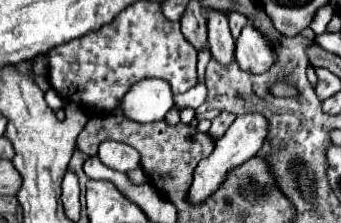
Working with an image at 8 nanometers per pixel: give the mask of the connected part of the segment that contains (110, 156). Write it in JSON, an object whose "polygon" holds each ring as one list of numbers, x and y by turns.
{"polygon":[[103,141,99,145,99,159,109,169,121,173,129,173,139,167,139,153,133,147,117,141]]}

